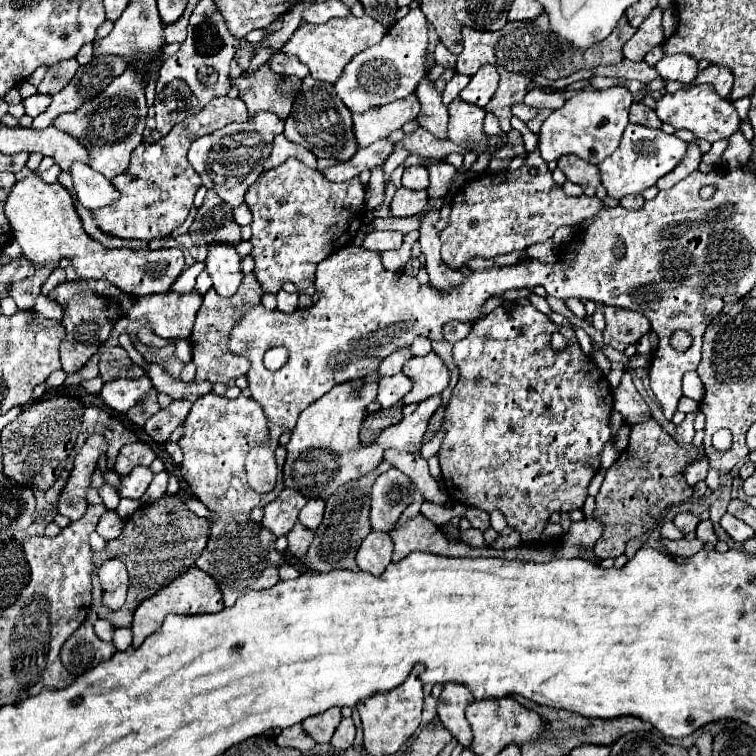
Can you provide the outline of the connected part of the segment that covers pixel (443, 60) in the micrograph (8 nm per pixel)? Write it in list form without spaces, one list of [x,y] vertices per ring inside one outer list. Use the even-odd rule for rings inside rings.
[[[438,42],[435,48],[434,58],[438,65],[441,65],[446,69],[455,69],[457,60],[456,55],[449,52],[449,50],[440,42]]]

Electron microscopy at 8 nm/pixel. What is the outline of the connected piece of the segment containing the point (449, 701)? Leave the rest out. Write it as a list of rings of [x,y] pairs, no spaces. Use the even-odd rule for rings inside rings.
[[[451,682],[443,684],[443,692],[437,704],[439,720],[463,748],[471,748],[471,728],[469,722],[465,720],[465,708],[471,702],[473,698],[471,692],[467,692],[467,688]]]

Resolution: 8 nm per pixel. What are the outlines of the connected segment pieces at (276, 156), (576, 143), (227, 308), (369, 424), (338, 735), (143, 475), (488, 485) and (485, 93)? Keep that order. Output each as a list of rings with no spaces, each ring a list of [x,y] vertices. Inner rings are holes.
[[[279,134],[279,136],[273,140],[273,152],[271,152],[271,156],[265,160],[265,170],[283,164],[287,158],[297,158],[297,160],[301,160],[305,166],[317,168],[317,158],[311,154],[311,150],[307,150],[307,148],[303,148],[303,146],[299,146],[299,144],[293,144],[293,142],[289,142],[283,134]]]
[[[615,86],[607,90],[583,88],[577,90],[561,108],[549,114],[539,132],[541,156],[551,162],[563,154],[575,154],[589,164],[601,164],[619,146],[621,134],[629,124],[629,106],[633,102],[631,92],[625,86]]]
[[[245,274],[243,280],[241,280],[241,284],[239,284],[237,294],[233,294],[229,298],[219,296],[213,288],[203,296],[203,304],[201,304],[201,308],[197,312],[195,326],[193,326],[193,332],[189,336],[189,342],[191,342],[191,348],[193,348],[193,362],[197,366],[195,382],[209,380],[211,384],[215,384],[215,382],[227,384],[229,380],[235,380],[235,378],[239,378],[239,376],[243,376],[247,372],[247,366],[249,366],[247,358],[233,356],[227,350],[227,334],[231,332],[231,326],[247,310],[251,310],[253,306],[261,304],[261,296],[263,296],[263,292],[259,290],[259,284],[255,282],[255,276],[253,274]]]
[[[397,402],[395,406],[391,406],[387,410],[379,410],[375,414],[369,414],[363,420],[363,428],[361,428],[361,434],[359,434],[361,444],[371,444],[381,434],[381,430],[385,430],[391,424],[397,424],[403,418],[401,408],[403,408],[403,402]]]
[[[343,718],[331,738],[331,746],[335,748],[349,748],[355,738],[355,724],[351,718]]]
[[[137,466],[137,468],[133,468],[129,474],[121,476],[117,494],[119,494],[121,498],[133,498],[133,500],[137,500],[137,498],[141,498],[141,496],[145,494],[151,478],[153,478],[153,472],[151,472],[149,468]]]
[[[507,304],[507,306],[499,306],[493,312],[485,314],[483,318],[479,318],[479,322],[473,324],[471,332],[453,344],[453,362],[459,370],[459,382],[455,386],[455,390],[451,392],[449,402],[445,404],[445,436],[441,442],[441,448],[437,452],[439,464],[441,464],[441,472],[443,472],[443,482],[445,482],[445,492],[449,496],[449,500],[465,504],[465,506],[475,506],[479,510],[485,510],[487,514],[491,514],[493,510],[499,510],[507,524],[517,530],[521,534],[521,542],[537,542],[545,524],[549,522],[549,516],[553,512],[571,512],[583,506],[585,498],[587,498],[587,486],[591,482],[591,478],[597,472],[599,466],[599,458],[601,458],[601,450],[605,448],[605,444],[611,440],[611,430],[609,430],[609,416],[613,410],[613,392],[609,388],[609,382],[605,380],[605,376],[597,370],[597,366],[593,364],[591,358],[587,358],[581,352],[581,346],[575,338],[575,330],[571,324],[565,326],[557,326],[549,320],[549,316],[541,314],[535,306],[527,304],[527,306],[519,306],[519,304]],[[553,332],[561,332],[567,340],[567,348],[563,352],[553,352],[549,346],[549,338]]]
[[[487,64],[471,78],[469,86],[461,90],[459,98],[469,102],[469,104],[475,104],[475,106],[483,108],[491,100],[491,96],[495,94],[497,82],[499,82],[499,74],[497,74],[495,66]]]

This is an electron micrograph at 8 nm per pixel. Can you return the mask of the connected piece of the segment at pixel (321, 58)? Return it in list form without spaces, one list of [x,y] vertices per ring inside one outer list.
[[[363,16],[363,18],[333,18],[331,22],[325,24],[301,24],[295,34],[289,38],[289,42],[281,48],[283,54],[287,56],[297,56],[299,62],[303,62],[309,70],[311,76],[315,80],[323,80],[333,84],[339,74],[343,72],[343,66],[359,52],[365,50],[367,46],[377,44],[383,34],[387,32],[387,28],[383,28],[383,24],[379,24],[377,20]]]

